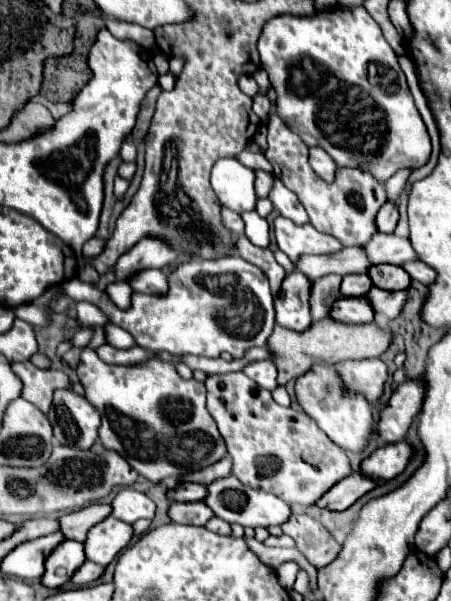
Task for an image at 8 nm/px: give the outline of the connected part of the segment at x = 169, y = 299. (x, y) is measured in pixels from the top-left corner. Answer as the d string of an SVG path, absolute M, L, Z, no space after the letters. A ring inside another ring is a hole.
M240 255L222 257L214 261L204 261L200 257L188 259L174 273L170 273L170 289L166 295L134 293L132 307L128 311L114 307L106 293L102 293L90 283L82 283L78 277L68 279L66 283L62 283L62 287L64 293L74 301L90 301L98 305L114 325L120 325L122 329L132 333L136 343L140 347L146 347L148 351L166 351L170 355L198 355L198 357L220 357L222 351L228 351L232 357L242 357L246 349L266 345L274 329L274 299L270 293L268 279L256 265L244 261ZM224 275L230 275L230 287L224 285L222 281L216 281L216 277Z

